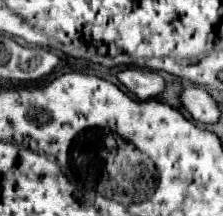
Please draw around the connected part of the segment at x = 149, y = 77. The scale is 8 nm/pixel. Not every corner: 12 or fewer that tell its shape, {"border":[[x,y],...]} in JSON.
{"border":[[130,68],[118,80],[140,100],[150,100],[166,88],[152,70]]}

